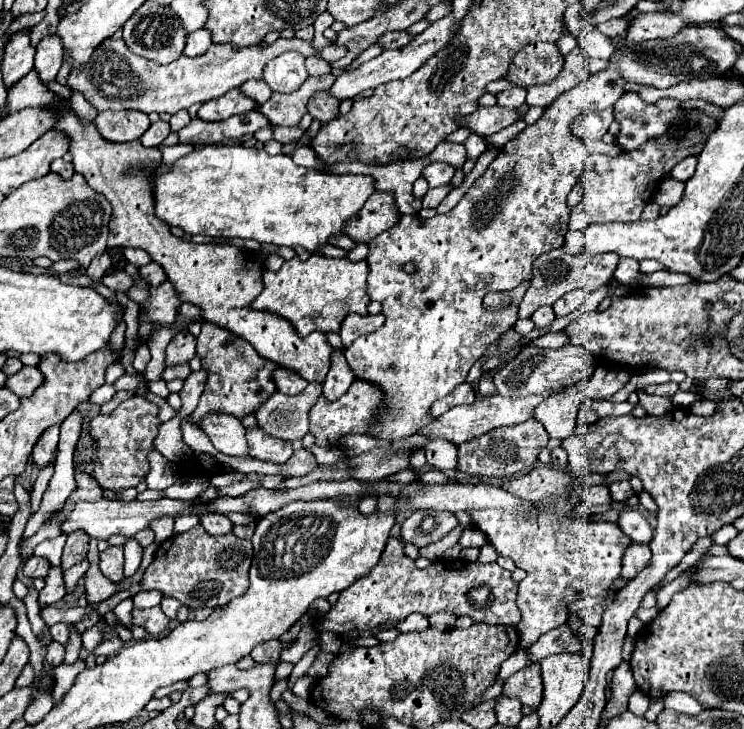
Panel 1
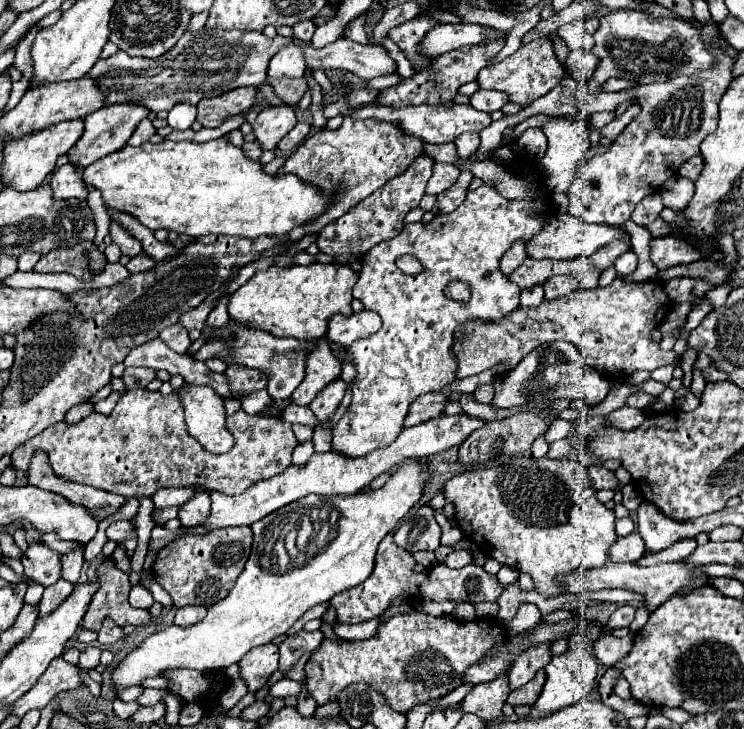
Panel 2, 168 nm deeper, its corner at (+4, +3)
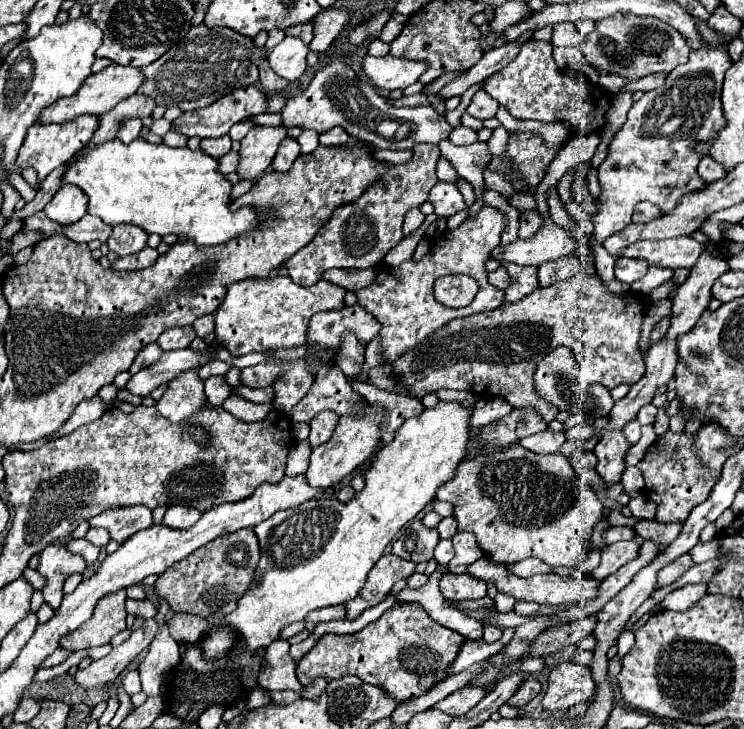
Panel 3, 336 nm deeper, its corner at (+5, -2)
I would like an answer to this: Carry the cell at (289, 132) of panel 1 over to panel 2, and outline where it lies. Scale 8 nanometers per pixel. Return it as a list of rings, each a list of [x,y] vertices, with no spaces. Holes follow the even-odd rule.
[[[297,122],[297,126],[281,140],[281,144],[277,144],[277,150],[281,150],[281,152],[291,152],[291,150],[295,150],[305,138],[307,138],[307,134],[309,134],[309,130],[311,130],[311,126],[309,124],[305,124],[305,122]]]

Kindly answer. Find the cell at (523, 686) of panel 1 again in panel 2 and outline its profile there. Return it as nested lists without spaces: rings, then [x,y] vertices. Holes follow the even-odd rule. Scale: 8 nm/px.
[[[539,670],[533,680],[529,680],[529,684],[523,684],[521,688],[515,688],[509,698],[507,698],[507,704],[513,704],[513,706],[519,706],[519,704],[529,704],[533,706],[535,700],[539,698],[541,694],[541,688],[545,684],[545,670]]]

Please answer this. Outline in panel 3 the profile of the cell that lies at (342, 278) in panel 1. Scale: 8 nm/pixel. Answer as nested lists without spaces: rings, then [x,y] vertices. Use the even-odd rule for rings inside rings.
[[[274,277],[274,279],[264,279],[264,281],[248,279],[248,281],[232,283],[232,285],[228,285],[228,293],[226,293],[224,303],[216,311],[216,331],[214,331],[216,343],[226,347],[230,351],[230,355],[234,355],[234,357],[246,355],[252,351],[268,351],[268,349],[304,345],[304,339],[306,339],[304,333],[308,329],[310,317],[318,311],[342,309],[344,307],[344,293],[346,293],[346,289],[342,289],[334,283],[328,283],[324,279],[320,279],[312,287],[300,287],[300,285],[292,283],[290,277]]]

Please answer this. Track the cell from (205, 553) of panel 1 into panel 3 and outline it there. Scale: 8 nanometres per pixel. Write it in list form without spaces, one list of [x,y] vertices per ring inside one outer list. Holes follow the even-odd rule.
[[[240,529],[222,535],[208,545],[196,549],[188,559],[174,563],[166,569],[158,581],[156,591],[168,601],[174,613],[190,613],[204,617],[208,621],[218,621],[236,609],[238,599],[250,589],[254,581],[254,571],[260,561],[260,547],[254,531]]]

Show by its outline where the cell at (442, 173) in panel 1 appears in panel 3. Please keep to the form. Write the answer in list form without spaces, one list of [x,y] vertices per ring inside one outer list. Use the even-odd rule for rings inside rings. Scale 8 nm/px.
[[[442,181],[432,187],[430,203],[436,207],[436,215],[440,215],[440,217],[456,215],[466,207],[458,187],[450,185],[450,183],[442,183]]]

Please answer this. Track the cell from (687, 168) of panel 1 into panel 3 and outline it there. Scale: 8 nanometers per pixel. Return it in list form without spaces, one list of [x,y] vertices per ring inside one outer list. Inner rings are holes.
[[[706,155],[698,165],[698,173],[706,183],[712,183],[712,181],[718,181],[720,177],[726,177],[728,171],[718,161],[714,161],[710,155]]]

